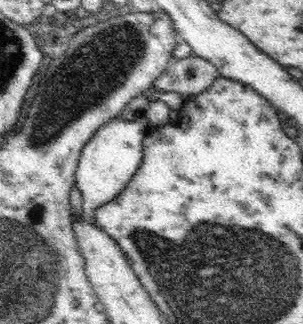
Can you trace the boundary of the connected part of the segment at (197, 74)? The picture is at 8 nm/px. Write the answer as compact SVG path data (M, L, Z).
M192 52L189 57L169 61L167 69L157 77L154 87L157 91L189 97L207 91L220 76L210 61Z

